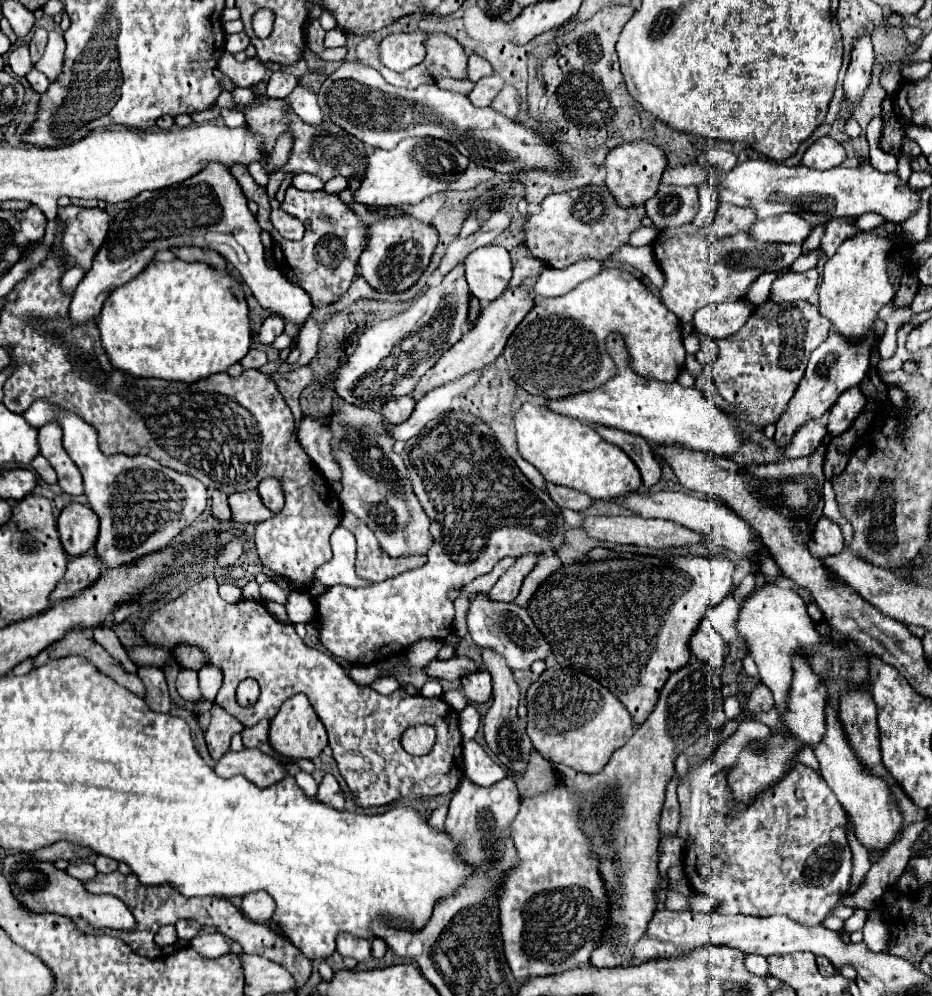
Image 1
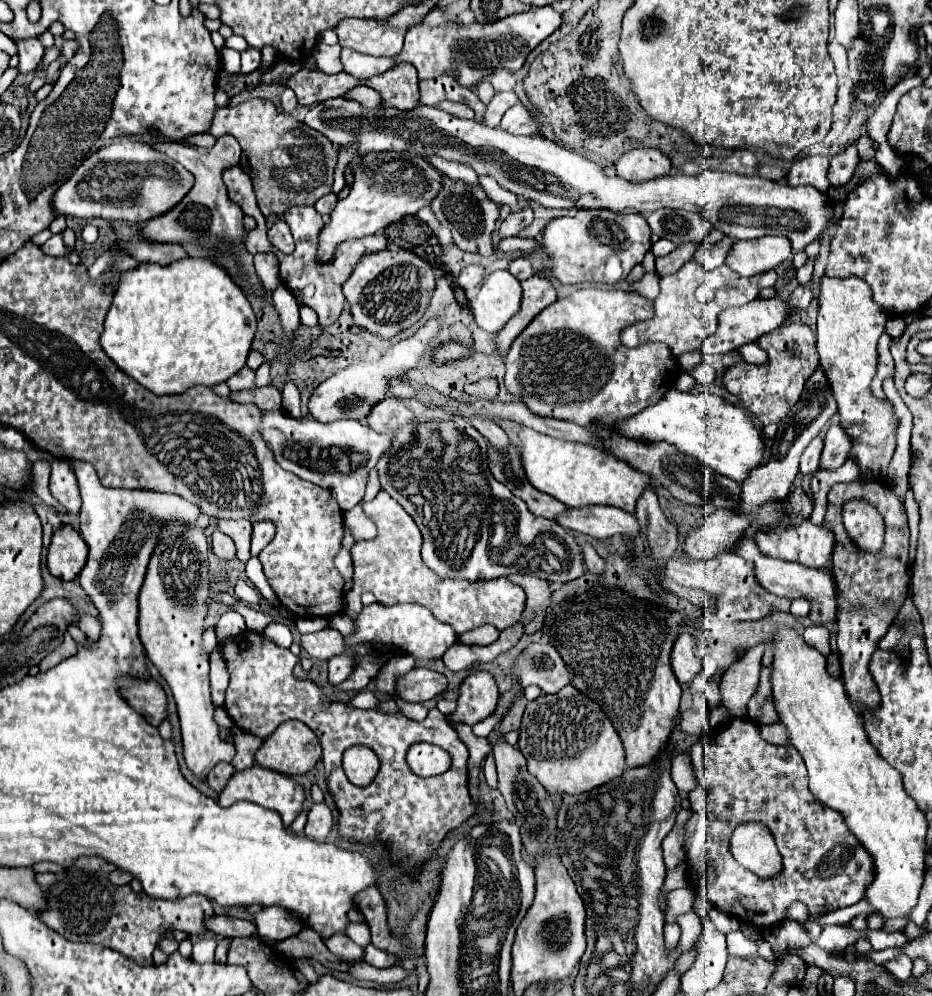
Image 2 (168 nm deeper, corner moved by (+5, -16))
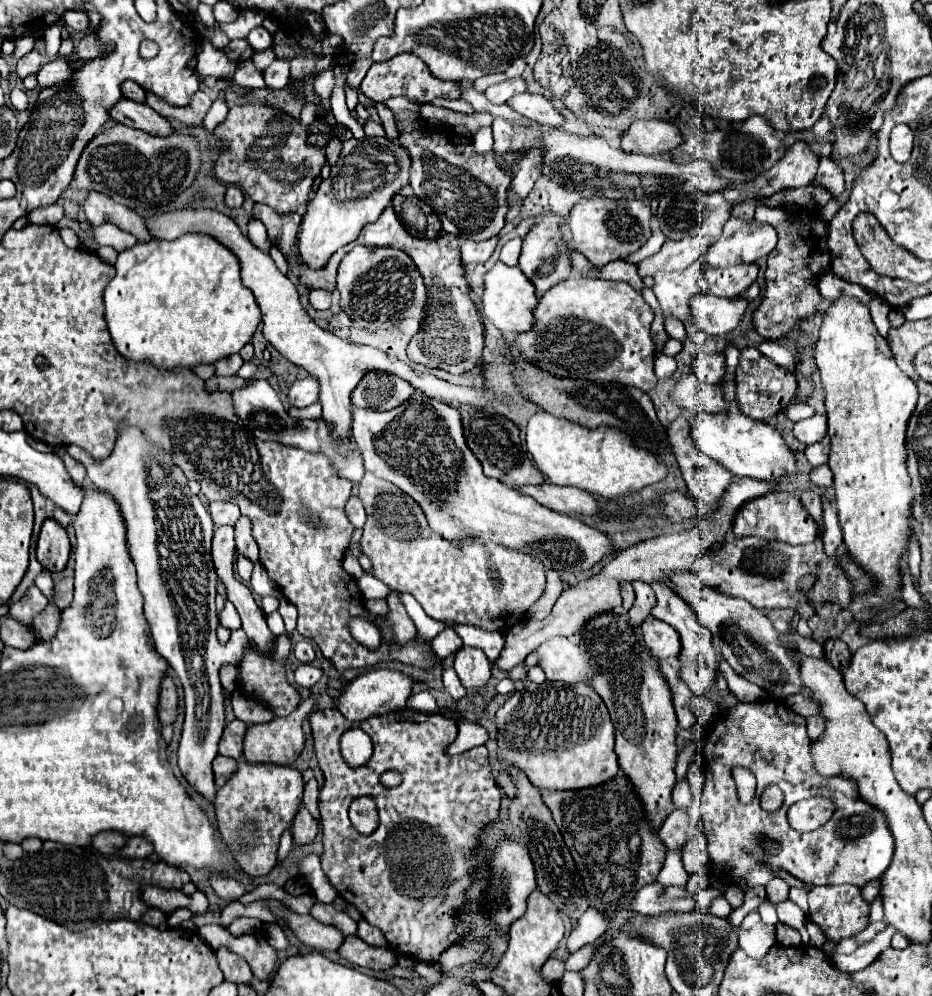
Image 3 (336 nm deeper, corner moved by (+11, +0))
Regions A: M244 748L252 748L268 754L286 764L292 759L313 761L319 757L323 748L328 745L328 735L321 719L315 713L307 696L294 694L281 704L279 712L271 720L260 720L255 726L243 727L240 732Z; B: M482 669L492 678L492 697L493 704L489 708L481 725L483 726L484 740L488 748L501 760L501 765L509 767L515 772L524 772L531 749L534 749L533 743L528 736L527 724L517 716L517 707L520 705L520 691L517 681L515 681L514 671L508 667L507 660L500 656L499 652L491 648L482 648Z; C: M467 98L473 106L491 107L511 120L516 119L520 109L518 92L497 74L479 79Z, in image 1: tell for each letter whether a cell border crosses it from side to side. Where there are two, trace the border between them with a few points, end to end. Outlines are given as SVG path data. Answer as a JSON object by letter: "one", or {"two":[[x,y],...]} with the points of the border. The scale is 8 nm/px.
{"A":{"two":[[270,720],[267,733],[268,742],[280,755],[285,756],[289,760]]},"B":"one","C":{"two":[[505,82],[490,102],[490,106]]}}

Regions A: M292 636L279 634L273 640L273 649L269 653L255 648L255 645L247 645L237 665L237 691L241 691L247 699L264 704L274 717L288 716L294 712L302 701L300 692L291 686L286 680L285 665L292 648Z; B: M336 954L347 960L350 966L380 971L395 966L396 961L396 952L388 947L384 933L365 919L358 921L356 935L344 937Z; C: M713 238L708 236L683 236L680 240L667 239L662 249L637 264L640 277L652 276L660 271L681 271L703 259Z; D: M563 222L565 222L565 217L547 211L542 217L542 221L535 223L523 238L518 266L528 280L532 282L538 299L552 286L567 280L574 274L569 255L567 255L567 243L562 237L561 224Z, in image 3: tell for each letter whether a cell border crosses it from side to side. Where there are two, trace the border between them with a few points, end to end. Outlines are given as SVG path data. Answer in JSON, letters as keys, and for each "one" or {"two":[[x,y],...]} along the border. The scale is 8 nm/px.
{"A":"one","B":{"two":[[356,935],[370,945],[387,947]]},"C":"one","D":"one"}

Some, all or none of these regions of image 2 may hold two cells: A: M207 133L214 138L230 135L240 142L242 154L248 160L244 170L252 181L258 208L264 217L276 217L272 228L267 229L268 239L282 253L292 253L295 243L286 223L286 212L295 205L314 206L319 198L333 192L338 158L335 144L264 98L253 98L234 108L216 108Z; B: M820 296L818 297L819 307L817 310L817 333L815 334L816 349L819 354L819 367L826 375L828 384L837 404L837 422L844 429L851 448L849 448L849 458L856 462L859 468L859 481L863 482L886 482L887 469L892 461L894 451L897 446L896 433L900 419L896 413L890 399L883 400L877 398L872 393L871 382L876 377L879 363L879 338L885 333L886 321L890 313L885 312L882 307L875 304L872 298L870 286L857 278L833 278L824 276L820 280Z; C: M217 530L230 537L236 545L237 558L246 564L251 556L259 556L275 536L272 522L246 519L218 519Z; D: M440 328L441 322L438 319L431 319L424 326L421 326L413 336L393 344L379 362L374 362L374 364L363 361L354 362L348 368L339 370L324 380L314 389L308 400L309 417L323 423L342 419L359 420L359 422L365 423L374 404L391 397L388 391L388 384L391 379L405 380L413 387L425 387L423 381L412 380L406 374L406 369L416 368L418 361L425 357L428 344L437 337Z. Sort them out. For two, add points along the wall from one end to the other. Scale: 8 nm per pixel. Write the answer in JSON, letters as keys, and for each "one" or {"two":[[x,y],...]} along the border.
{"A":"one","B":"one","C":{"two":[[253,522],[250,535],[251,555]]},"D":"one"}

